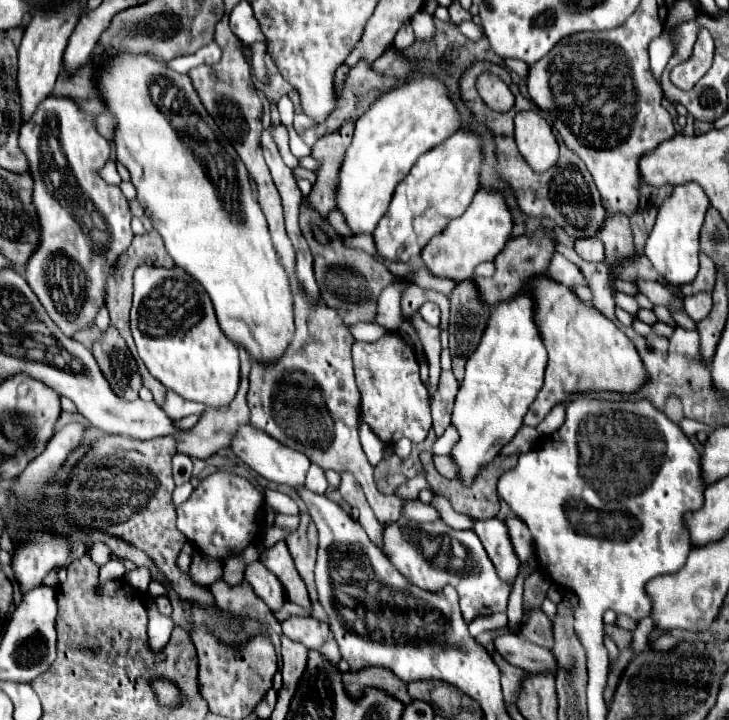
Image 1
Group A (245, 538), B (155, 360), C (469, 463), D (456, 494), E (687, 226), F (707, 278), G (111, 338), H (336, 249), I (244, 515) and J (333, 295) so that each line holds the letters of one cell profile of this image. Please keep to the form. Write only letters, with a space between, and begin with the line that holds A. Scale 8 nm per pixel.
A I
B
C
D
E
F
G
H J

